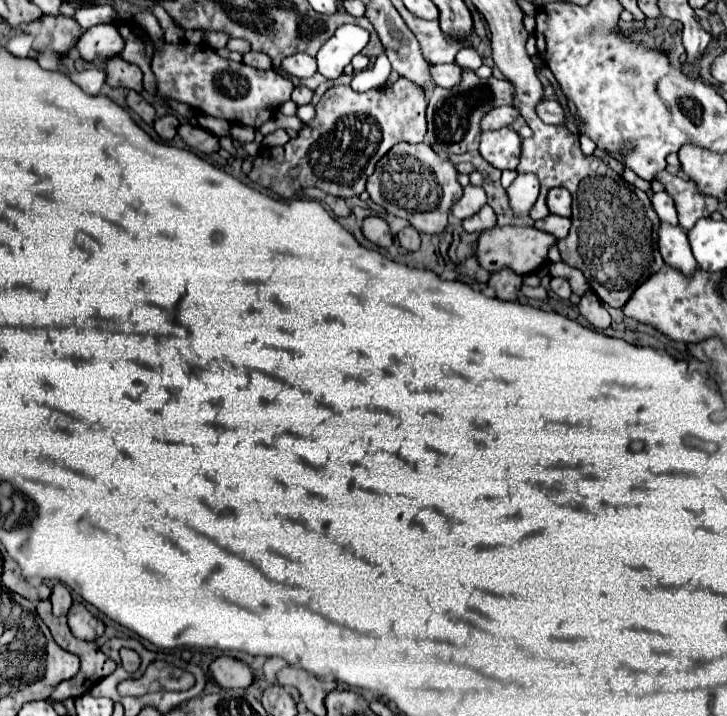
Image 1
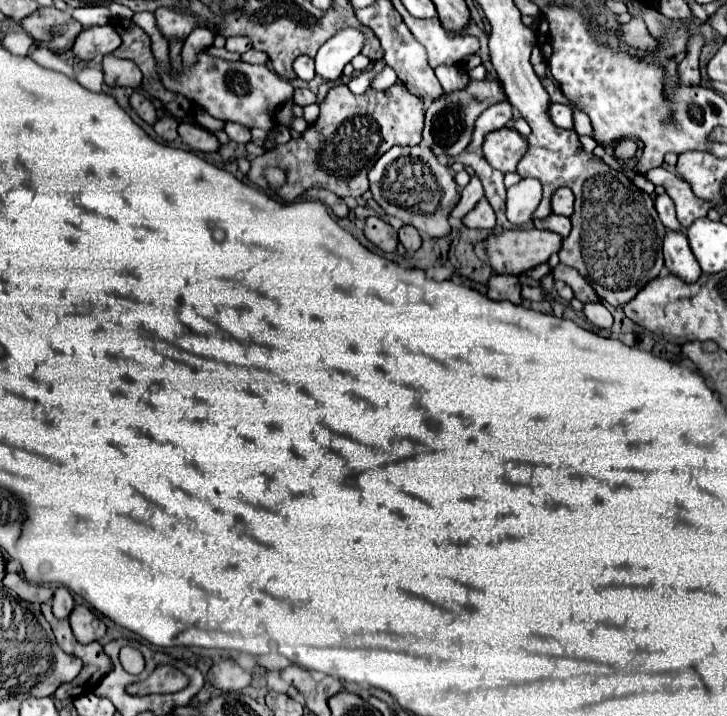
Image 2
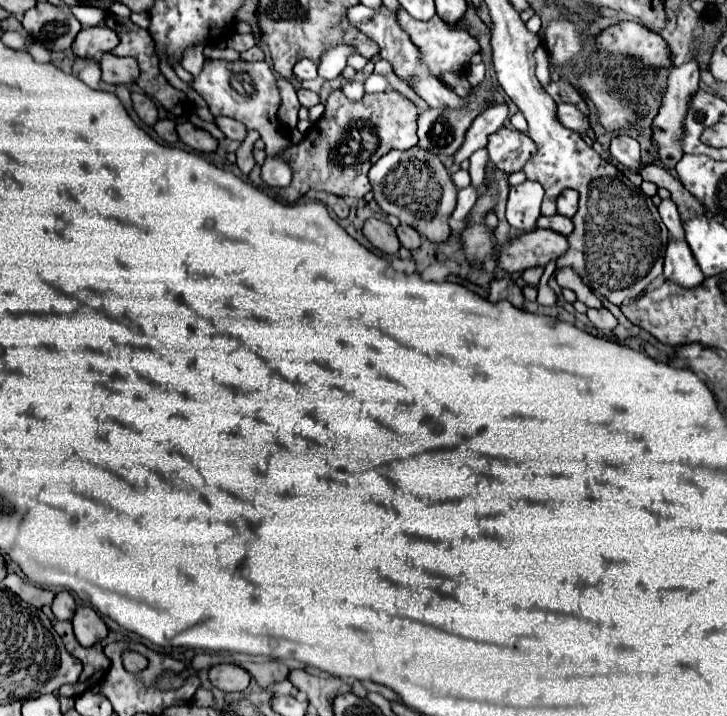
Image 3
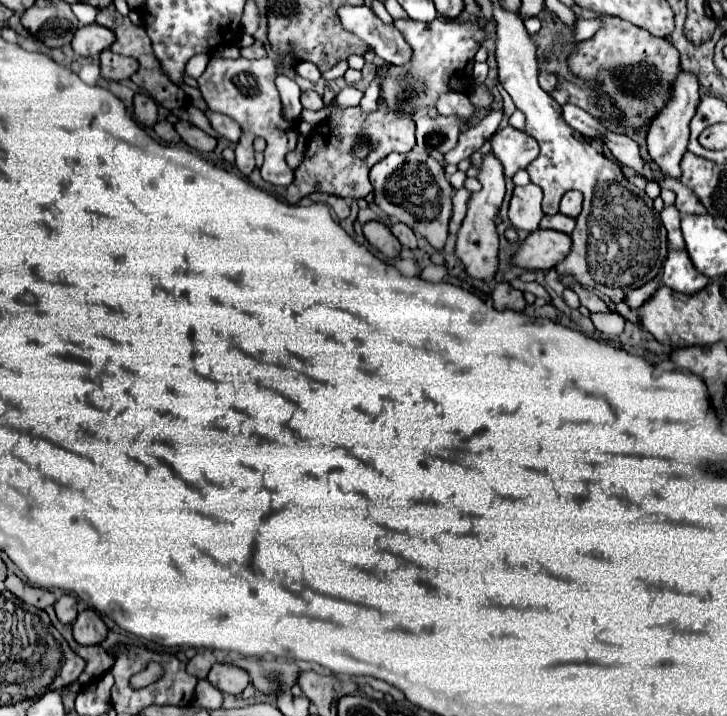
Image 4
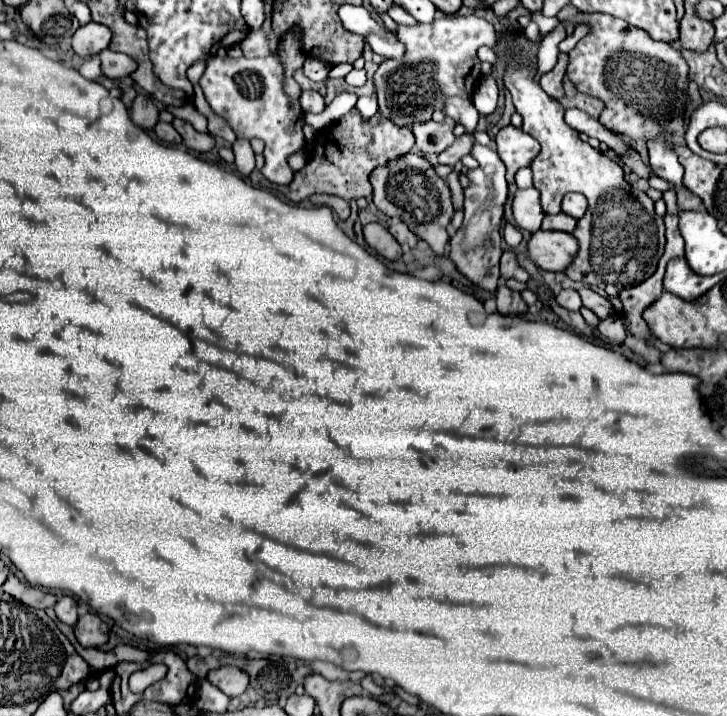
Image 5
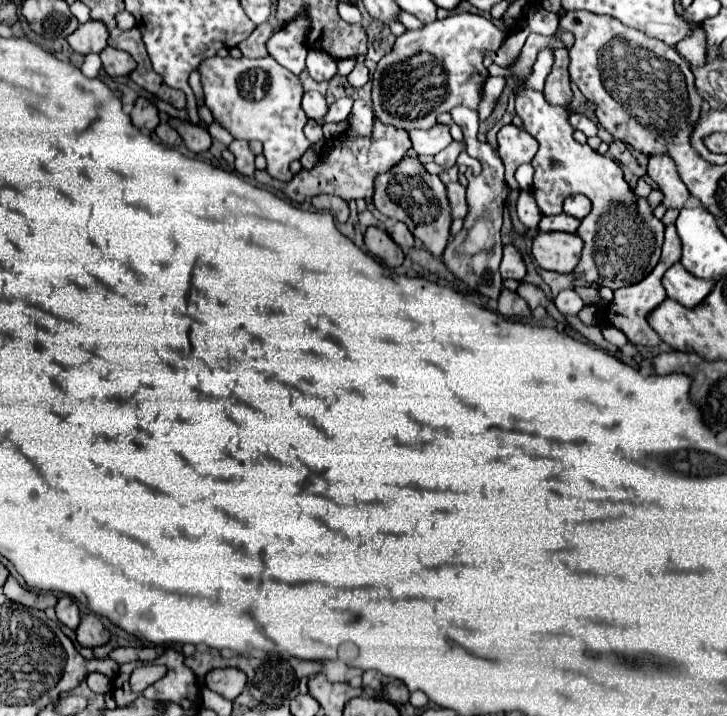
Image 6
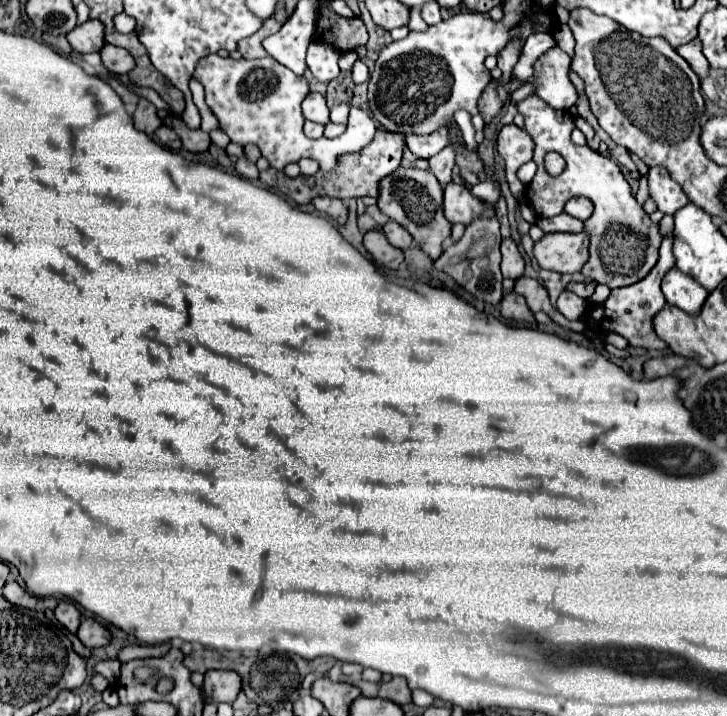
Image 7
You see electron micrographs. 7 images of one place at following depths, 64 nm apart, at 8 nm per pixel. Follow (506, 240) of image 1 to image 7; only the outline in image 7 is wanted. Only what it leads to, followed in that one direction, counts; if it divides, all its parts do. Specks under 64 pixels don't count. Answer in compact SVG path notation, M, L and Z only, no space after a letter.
M546 234L534 244L534 256L544 270L554 272L580 272L588 260L590 236L580 234Z

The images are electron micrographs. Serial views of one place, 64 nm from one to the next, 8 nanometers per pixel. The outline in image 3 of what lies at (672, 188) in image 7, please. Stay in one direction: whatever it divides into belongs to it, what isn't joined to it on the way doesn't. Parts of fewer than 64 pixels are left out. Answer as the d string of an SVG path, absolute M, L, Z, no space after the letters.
M694 60L682 64L682 66L674 66L670 68L670 76L668 76L668 90L662 98L662 106L660 106L660 112L658 116L654 118L652 122L652 140L656 144L656 158L662 162L662 166L666 170L672 170L676 168L678 160L684 156L682 152L682 142L680 138L684 136L684 120L686 120L686 112L688 112L688 104L690 104L690 98L696 94L698 90L698 82L700 82L700 76L698 76L698 64Z

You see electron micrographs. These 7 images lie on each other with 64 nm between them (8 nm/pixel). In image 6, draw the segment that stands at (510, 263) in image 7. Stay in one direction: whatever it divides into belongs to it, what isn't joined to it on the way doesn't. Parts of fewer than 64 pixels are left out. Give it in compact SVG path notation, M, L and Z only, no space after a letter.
M514 244L504 246L504 258L500 264L500 272L502 272L502 278L514 278L518 282L526 276L524 260L522 260L522 256Z

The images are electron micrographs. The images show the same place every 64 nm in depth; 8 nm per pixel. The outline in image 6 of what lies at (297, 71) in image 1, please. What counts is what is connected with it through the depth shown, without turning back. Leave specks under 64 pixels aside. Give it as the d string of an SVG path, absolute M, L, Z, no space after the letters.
M310 50L308 58L306 58L306 68L310 72L310 76L318 82L322 80L330 80L336 76L338 68L336 68L336 60L332 56L328 56L328 52L322 50Z

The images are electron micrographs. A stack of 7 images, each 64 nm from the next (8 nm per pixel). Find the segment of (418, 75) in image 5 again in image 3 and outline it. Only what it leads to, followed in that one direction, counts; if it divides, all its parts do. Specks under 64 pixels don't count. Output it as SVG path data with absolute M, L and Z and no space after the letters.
M402 10L402 12L398 12L398 24L410 36L410 40L418 46L418 50L422 54L422 62L426 62L428 70L436 78L440 78L444 72L462 72L466 62L470 62L470 56L480 51L480 45L475 37L468 34L466 30L446 24L438 16L434 16L430 22L420 22Z

